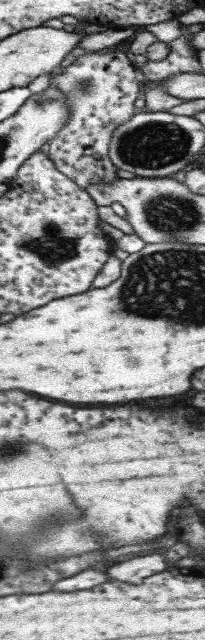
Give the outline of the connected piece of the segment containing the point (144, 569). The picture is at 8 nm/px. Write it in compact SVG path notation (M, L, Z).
M152 554L152 556L144 556L144 558L134 558L122 564L116 564L112 568L108 568L108 582L128 582L128 584L142 584L144 578L148 578L150 574L158 574L166 570L164 566L164 556L160 554Z

